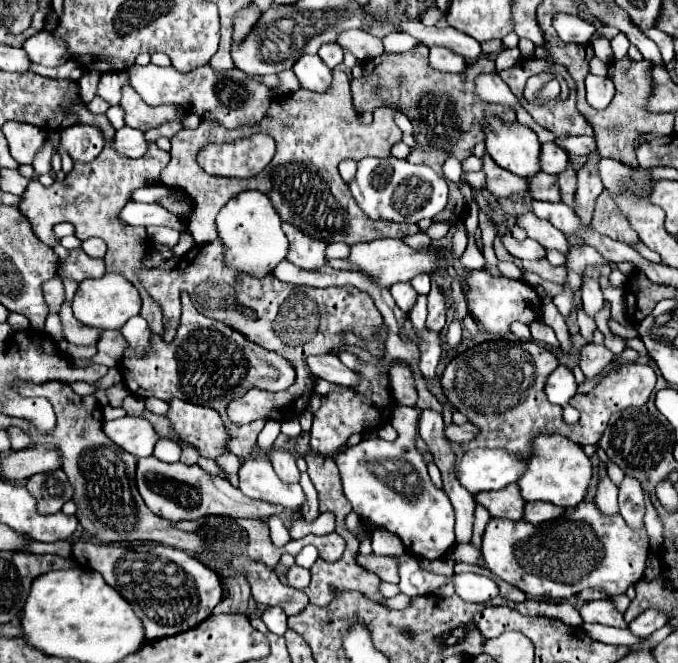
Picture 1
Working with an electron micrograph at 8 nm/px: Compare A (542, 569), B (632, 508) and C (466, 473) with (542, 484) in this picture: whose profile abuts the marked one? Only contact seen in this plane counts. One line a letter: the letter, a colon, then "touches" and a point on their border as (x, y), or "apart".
A: touches (576, 505)
B: apart
C: touches (525, 470)

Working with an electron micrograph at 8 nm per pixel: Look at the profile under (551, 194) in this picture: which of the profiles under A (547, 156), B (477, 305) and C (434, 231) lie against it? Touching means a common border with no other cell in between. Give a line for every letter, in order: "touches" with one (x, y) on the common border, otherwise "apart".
A: touches (549, 172)
B: apart
C: apart

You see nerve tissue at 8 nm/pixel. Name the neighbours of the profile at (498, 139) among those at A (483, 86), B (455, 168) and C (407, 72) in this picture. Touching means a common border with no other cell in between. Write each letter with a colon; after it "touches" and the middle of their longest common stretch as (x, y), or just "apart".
A: touches (531, 129)
B: apart
C: touches (495, 119)

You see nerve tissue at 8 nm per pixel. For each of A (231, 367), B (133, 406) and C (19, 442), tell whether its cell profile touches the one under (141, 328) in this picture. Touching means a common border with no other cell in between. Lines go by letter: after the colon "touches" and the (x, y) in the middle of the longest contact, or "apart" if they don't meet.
A: touches (149, 344)
B: apart
C: apart

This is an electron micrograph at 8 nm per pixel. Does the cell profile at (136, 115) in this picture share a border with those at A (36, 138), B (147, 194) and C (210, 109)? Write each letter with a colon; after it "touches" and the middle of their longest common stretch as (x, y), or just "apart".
A: apart
B: apart
C: touches (154, 105)

